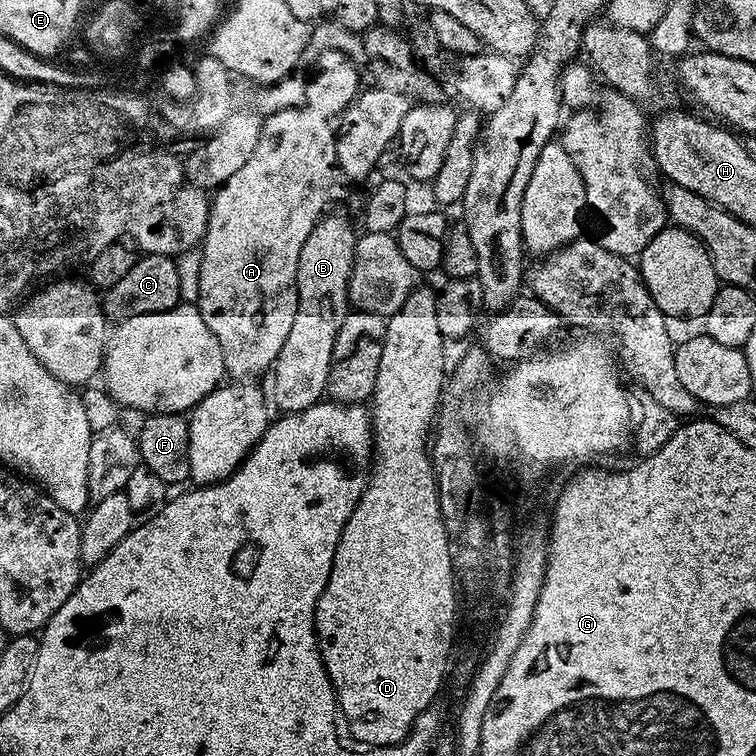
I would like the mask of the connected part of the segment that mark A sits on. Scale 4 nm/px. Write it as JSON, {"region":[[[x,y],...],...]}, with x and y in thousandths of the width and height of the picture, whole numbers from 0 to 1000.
{"region":[[[431,66],[417,78],[418,91],[402,112],[402,136],[361,148],[348,160],[336,201],[311,230],[304,230],[298,243],[284,250],[275,272],[272,304],[262,328],[267,341],[267,362],[262,362],[262,406],[272,431],[278,431],[278,442],[288,447],[302,504],[267,526],[247,552],[251,635],[259,643],[298,635],[317,618],[354,567],[356,530],[351,515],[348,519],[339,509],[339,501],[364,483],[378,446],[384,443],[384,431],[389,431],[389,415],[394,415],[394,336],[399,336],[410,304],[415,304],[423,287],[438,276],[434,274],[460,254],[462,245],[444,208],[442,160],[471,128],[476,103],[466,86],[470,85],[467,78],[447,66]]]}

